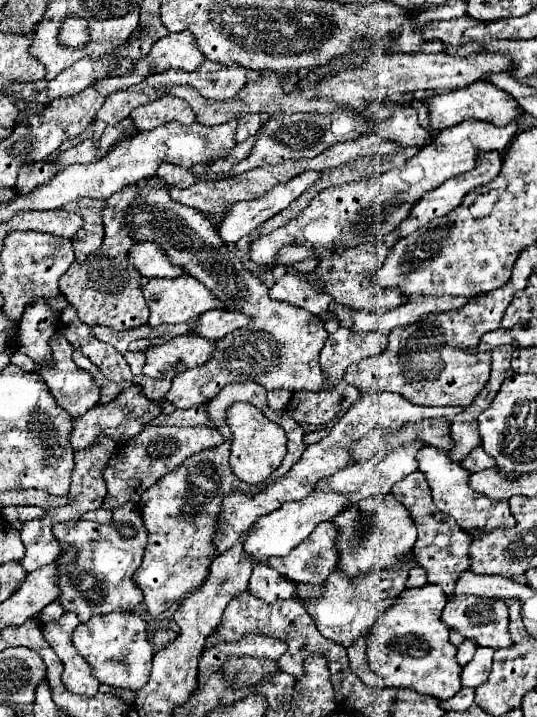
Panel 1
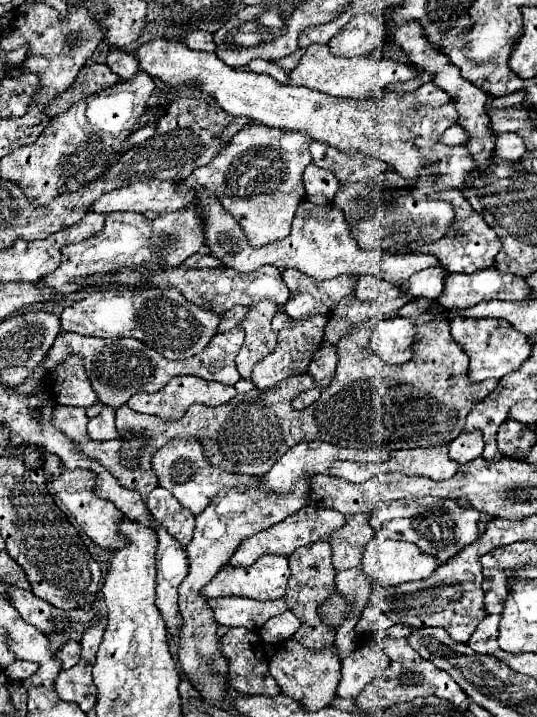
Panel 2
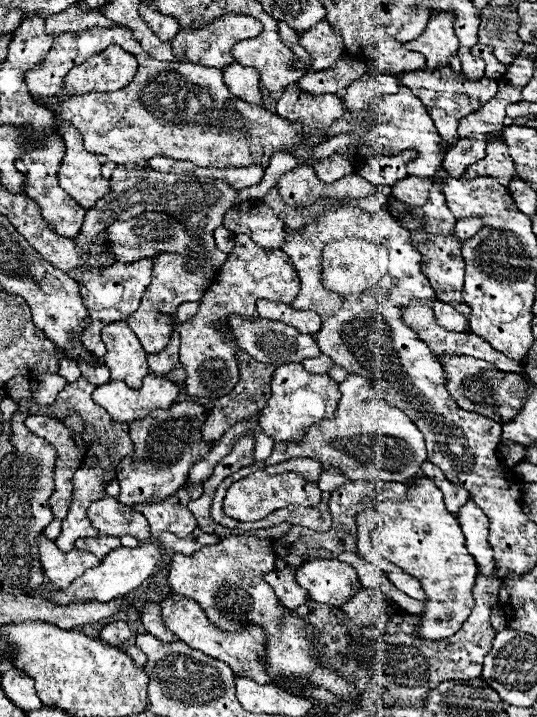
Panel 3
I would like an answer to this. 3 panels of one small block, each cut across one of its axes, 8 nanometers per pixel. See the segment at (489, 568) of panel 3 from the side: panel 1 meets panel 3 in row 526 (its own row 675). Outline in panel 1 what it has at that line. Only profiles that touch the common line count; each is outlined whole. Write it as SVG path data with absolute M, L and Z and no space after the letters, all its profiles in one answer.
M478 648L474 658L464 666L462 670L462 686L466 688L478 688L480 684L484 684L484 680L488 678L490 670L492 670L492 648Z

